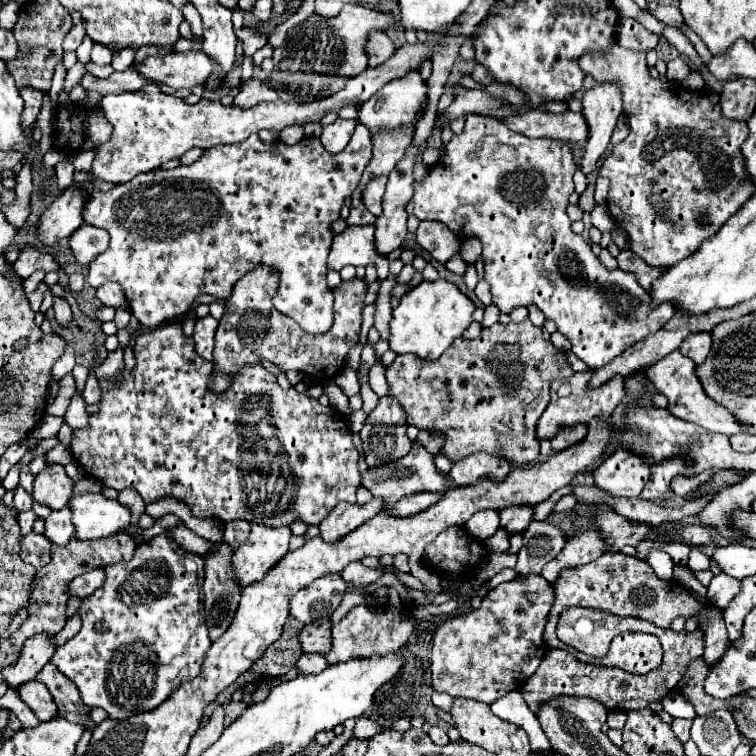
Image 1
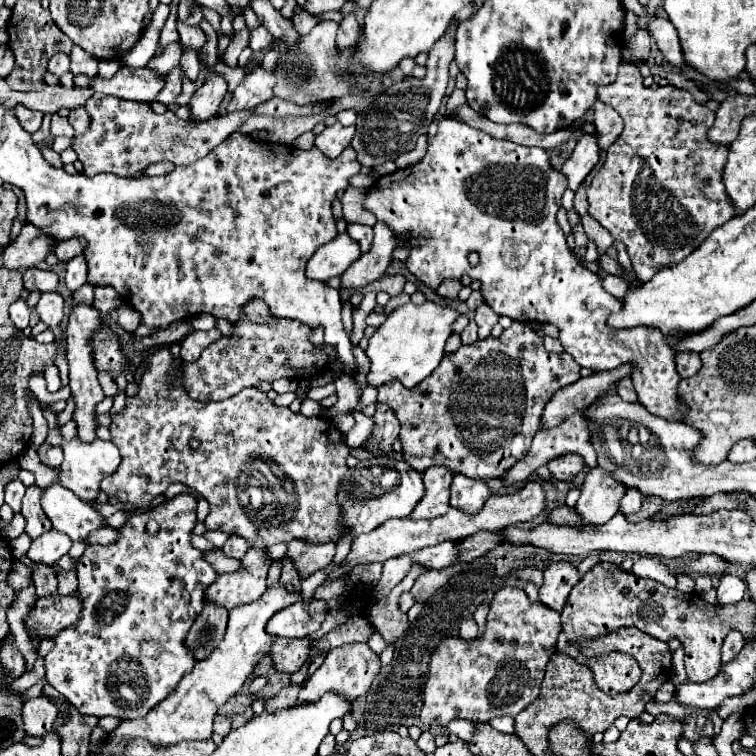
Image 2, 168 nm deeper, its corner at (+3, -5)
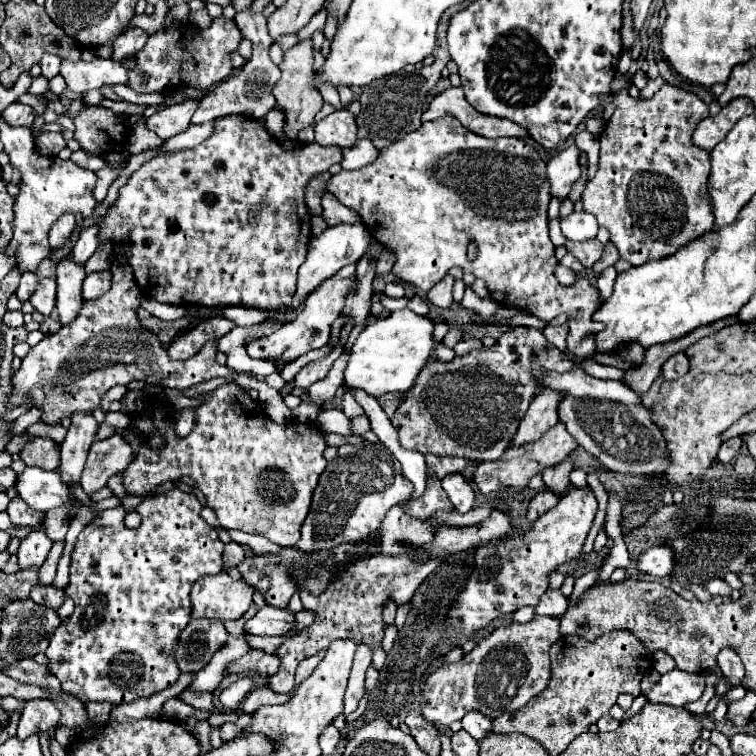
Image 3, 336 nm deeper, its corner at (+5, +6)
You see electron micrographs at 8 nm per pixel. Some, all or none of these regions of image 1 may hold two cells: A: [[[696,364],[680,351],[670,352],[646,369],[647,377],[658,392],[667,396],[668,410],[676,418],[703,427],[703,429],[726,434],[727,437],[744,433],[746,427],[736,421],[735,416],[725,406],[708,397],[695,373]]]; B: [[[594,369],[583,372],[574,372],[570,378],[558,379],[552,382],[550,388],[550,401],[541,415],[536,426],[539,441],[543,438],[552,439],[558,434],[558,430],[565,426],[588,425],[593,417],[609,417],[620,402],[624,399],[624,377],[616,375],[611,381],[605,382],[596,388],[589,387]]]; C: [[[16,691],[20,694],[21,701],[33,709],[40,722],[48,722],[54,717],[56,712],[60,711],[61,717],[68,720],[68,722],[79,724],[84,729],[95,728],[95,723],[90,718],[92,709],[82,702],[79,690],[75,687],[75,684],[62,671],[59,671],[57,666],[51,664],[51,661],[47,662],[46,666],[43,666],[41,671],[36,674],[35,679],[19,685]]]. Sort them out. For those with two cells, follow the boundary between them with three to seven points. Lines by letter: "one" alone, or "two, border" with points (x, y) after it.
A: one
B: one
C: two, border (33, 679), (37, 679), (47, 688), (58, 710)

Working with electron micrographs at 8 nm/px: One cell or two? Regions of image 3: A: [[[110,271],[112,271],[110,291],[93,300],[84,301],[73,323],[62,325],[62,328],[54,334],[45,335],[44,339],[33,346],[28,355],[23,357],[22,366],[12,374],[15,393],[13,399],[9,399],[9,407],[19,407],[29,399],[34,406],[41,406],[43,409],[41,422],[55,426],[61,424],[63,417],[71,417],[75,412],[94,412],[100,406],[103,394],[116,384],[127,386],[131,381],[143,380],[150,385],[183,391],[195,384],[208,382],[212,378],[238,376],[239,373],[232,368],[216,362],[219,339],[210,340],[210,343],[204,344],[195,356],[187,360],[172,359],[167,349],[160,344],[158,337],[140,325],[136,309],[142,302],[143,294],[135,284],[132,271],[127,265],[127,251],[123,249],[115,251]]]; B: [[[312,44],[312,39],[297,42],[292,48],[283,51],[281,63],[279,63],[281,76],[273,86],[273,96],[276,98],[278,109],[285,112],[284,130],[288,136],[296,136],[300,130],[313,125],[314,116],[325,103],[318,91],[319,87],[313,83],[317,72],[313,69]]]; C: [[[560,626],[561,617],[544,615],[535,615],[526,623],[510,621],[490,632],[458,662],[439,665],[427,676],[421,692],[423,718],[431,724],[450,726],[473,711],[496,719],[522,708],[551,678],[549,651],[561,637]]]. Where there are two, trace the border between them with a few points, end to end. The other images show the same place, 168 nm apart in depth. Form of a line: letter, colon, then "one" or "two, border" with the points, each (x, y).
A: one
B: one
C: one

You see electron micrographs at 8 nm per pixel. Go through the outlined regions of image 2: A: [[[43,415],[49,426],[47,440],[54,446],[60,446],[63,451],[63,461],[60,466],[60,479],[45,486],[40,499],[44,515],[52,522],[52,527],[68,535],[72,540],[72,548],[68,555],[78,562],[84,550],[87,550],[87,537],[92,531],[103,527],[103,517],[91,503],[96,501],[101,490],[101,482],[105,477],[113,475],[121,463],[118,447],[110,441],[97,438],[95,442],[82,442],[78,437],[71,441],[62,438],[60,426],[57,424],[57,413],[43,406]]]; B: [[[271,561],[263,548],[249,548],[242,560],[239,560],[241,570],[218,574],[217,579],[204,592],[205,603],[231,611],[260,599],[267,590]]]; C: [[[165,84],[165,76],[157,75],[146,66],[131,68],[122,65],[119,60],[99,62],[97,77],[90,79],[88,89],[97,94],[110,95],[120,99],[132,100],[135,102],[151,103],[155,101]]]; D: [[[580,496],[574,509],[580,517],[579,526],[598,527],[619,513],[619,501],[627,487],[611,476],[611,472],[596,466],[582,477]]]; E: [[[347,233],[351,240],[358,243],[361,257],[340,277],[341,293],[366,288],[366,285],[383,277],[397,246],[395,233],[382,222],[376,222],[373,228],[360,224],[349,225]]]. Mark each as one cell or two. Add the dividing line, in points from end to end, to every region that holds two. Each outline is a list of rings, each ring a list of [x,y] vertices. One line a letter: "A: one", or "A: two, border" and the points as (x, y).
A: two, border (59, 480), (84, 501), (90, 503)
B: one
C: two, border (122, 65), (109, 78), (97, 77)
D: one
E: two, border (373, 228), (371, 247), (361, 254)

